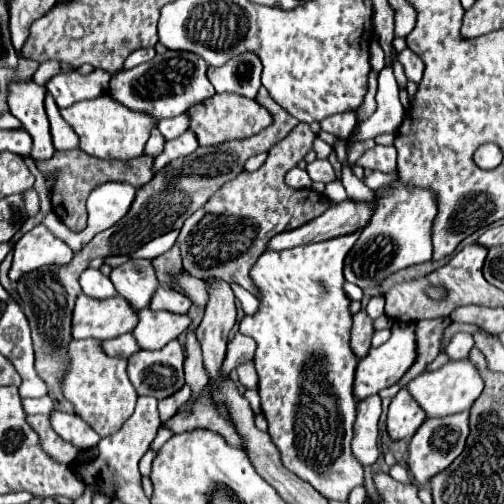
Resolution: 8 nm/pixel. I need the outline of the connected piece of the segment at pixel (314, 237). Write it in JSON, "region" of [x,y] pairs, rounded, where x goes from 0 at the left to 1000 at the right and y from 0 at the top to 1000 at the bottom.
{"region":[[[688,395],[681,403],[669,403],[665,411],[653,411],[641,427],[617,435],[601,450],[550,462],[530,482],[530,498],[562,498],[589,486],[633,482],[641,474],[657,474],[661,466],[688,466],[696,458],[712,458],[712,450],[724,450],[732,435],[732,411],[720,411],[720,403],[696,403]]]}

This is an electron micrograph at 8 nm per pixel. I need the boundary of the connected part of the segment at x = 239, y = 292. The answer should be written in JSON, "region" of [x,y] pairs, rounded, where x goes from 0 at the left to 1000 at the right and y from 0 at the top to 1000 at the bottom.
{"region":[[[458,562],[458,573],[462,573],[466,589],[478,597],[478,609],[482,609],[486,621],[506,621],[510,617],[510,589],[502,581],[482,573],[474,562]]]}

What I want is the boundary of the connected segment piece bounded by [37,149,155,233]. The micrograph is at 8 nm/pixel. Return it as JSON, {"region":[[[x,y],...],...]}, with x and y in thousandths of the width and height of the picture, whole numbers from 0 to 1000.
{"region":[[[141,296],[141,300],[109,300],[101,315],[73,319],[73,335],[85,347],[105,347],[109,363],[101,371],[101,411],[141,458],[157,462],[173,450],[169,399],[192,367],[212,363],[212,359],[244,359],[272,375],[272,371],[288,367],[296,359],[296,351],[304,351],[304,319],[308,319],[308,312],[288,308],[288,304],[272,315],[236,319],[236,315],[196,315],[185,308],[173,308],[169,300]]]}

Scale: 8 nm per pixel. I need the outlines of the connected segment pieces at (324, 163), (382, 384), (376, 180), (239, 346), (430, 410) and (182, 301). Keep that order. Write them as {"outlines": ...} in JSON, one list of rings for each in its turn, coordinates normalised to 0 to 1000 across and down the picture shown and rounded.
{"outlines":[[[[629,315],[629,319],[613,323],[609,343],[621,359],[637,359],[637,363],[657,363],[665,355],[665,339],[649,315]]],[[[780,641],[776,649],[776,673],[768,681],[760,681],[756,688],[736,688],[732,700],[712,712],[712,724],[704,732],[704,760],[700,760],[700,784],[704,796],[728,792],[732,784],[752,780],[756,772],[784,764],[800,740],[815,728],[815,720],[823,716],[823,661],[819,661],[819,645],[815,641]]],[[[740,339],[740,343],[732,343],[720,359],[736,371],[736,375],[752,375],[756,367],[768,367],[768,363],[780,363],[780,355],[784,355],[784,347],[776,347],[776,343],[760,343],[760,339]]],[[[466,661],[466,669],[450,685],[450,704],[446,704],[446,716],[438,724],[438,736],[442,736],[438,744],[454,744],[470,724],[498,716],[502,700],[506,700],[506,677],[490,665]]],[[[931,712],[891,716],[867,736],[839,736],[831,748],[808,760],[808,776],[831,800],[831,808],[843,815],[847,827],[887,827],[887,823],[931,815],[938,808],[942,792],[958,776],[958,752]]],[[[315,569],[308,577],[296,609],[308,613],[308,617],[339,617],[339,621],[351,621],[351,625],[367,625],[375,617],[375,609],[379,609],[379,597],[359,581]]]]}

